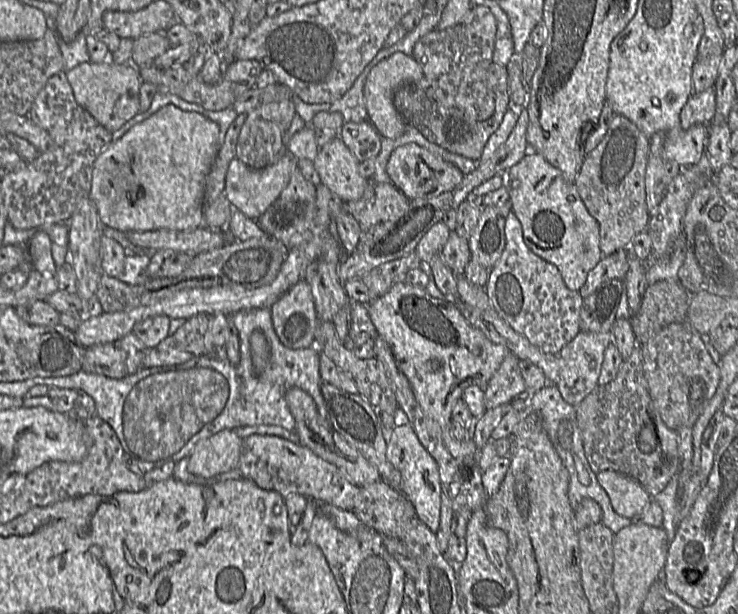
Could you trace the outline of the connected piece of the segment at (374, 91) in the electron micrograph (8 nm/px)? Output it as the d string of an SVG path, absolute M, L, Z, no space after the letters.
M401 52L382 60L370 71L364 85L364 101L368 120L382 137L396 139L404 133L407 124L394 107L394 94L404 83L418 81L423 77L423 70L415 58Z

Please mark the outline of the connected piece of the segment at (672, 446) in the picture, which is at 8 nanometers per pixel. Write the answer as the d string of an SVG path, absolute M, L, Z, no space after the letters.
M637 344L632 351L630 357L622 363L616 377L607 384L598 385L590 394L588 394L577 406L575 407L575 421L582 435L582 442L584 447L585 456L587 461L597 475L598 473L606 470L612 470L622 473L628 477L631 477L638 481L646 492L654 497L660 493L667 486L672 477L677 474L679 469L679 455L678 455L678 432L668 428L661 419L658 411L655 409L653 401L651 399L648 383L644 377L643 365L642 365L642 351L641 345Z

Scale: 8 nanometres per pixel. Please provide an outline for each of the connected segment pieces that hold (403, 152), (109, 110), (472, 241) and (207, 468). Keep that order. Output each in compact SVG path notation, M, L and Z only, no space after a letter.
M416 144L396 148L388 159L386 172L391 183L409 200L439 196L453 190L464 178L458 167Z
M107 59L100 63L84 62L66 72L76 102L110 132L120 129L140 111L139 90L143 80L134 65L115 64Z
M510 200L482 209L478 223L468 239L471 260L490 270L494 267L506 245L505 223L510 212Z
M222 430L198 442L188 456L187 471L205 480L237 469L242 441L233 430Z

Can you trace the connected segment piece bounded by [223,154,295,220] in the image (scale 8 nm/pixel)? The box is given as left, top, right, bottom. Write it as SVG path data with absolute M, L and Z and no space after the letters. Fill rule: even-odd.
M288 154L280 158L276 163L262 169L250 168L234 158L227 170L223 194L236 210L246 217L256 220L279 198L289 182L294 164L294 158Z

